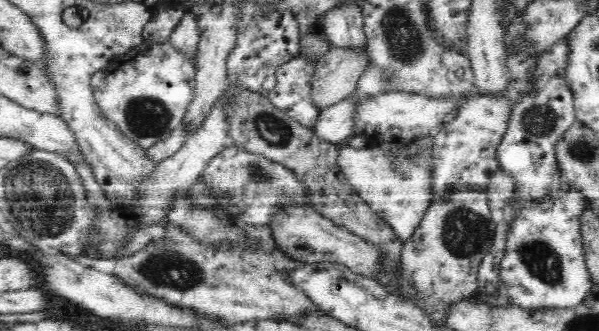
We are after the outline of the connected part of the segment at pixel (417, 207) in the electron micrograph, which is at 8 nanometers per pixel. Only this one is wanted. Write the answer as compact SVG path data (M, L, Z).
M432 137L417 138L418 145L429 146L425 155L417 163L400 163L393 166L387 159L388 142L379 145L373 143L365 148L340 147L337 163L348 183L356 189L358 195L370 205L370 211L392 224L397 235L408 240L414 228L418 226L426 209L431 205L431 182L428 180L427 162L431 158Z

